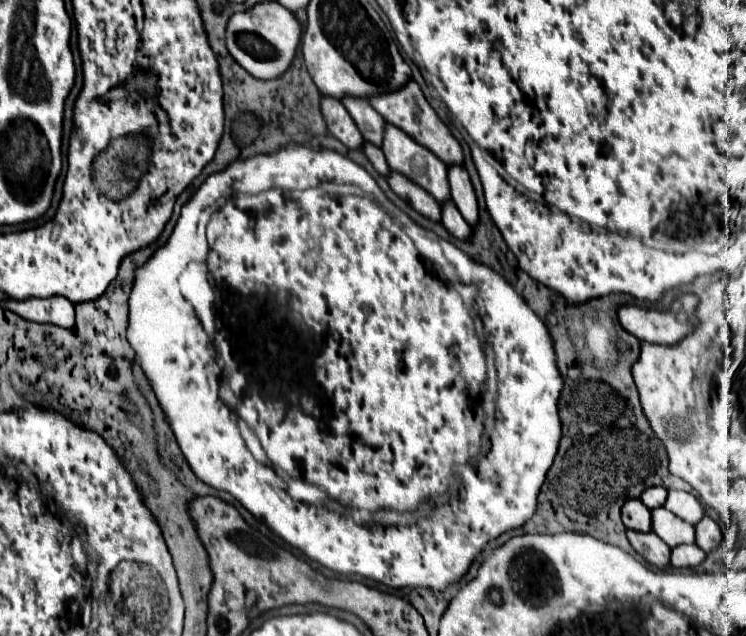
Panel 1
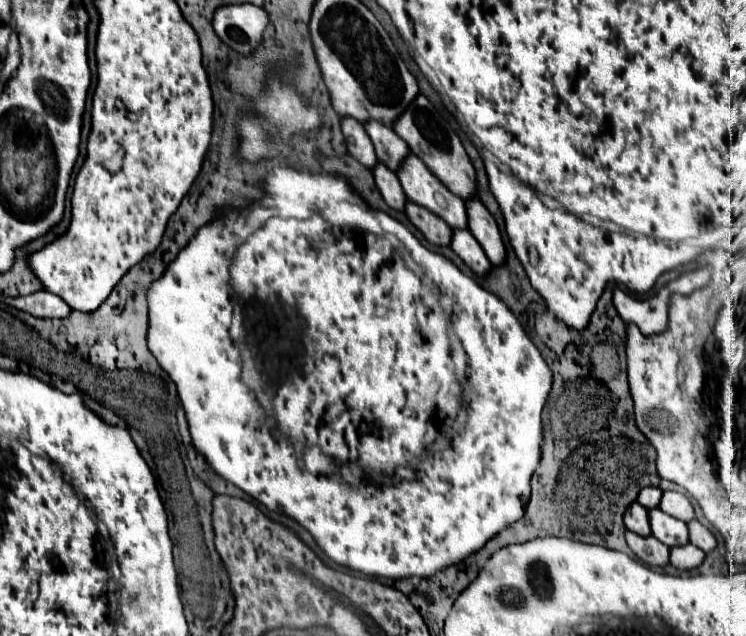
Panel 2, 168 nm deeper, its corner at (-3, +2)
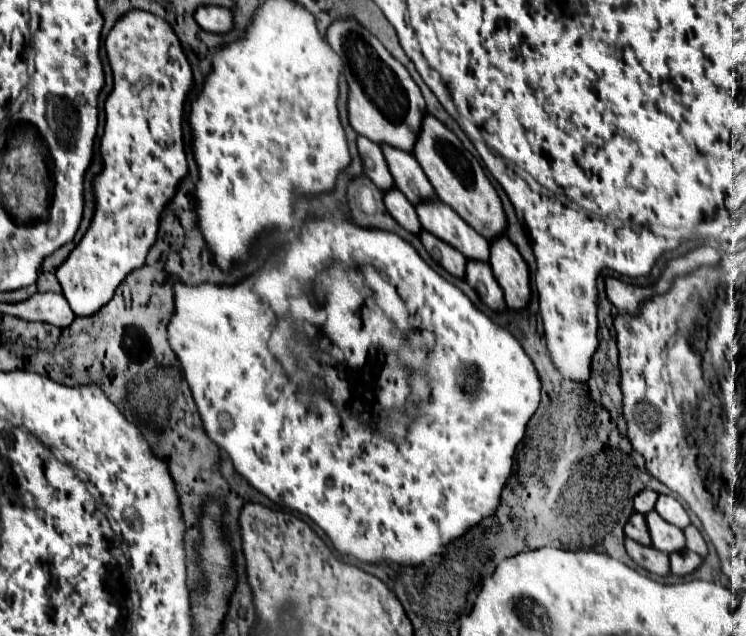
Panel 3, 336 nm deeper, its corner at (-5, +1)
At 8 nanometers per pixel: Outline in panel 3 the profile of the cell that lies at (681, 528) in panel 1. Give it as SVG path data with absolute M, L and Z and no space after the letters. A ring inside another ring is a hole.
M656 511L646 513L646 523L648 523L648 529L650 529L652 545L656 549L666 551L666 553L674 553L674 551L684 549L686 539L684 539L684 531L680 527L670 525Z

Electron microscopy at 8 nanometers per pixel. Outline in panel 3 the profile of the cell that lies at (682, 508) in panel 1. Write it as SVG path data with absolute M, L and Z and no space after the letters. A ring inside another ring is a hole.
M660 495L654 509L658 511L658 515L662 519L666 519L668 523L672 523L672 525L676 525L680 529L690 525L690 517L688 517L686 509L674 497L670 497L670 495Z

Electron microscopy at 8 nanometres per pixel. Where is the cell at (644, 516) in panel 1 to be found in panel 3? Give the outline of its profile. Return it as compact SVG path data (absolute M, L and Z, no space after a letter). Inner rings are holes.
M634 513L630 517L630 521L624 527L626 537L642 543L642 545L650 545L650 533L648 533L648 525L646 525L646 517L642 513Z

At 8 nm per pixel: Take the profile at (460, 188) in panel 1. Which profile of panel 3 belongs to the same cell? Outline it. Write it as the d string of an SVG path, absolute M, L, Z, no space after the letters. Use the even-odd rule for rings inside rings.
M498 235L498 239L496 237L492 239L490 267L498 285L504 291L506 305L526 307L526 299L530 299L528 265L506 235Z

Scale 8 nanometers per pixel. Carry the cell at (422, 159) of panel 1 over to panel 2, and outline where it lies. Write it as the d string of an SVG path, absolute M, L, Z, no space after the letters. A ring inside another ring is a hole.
M416 154L408 156L398 170L398 180L410 202L432 210L452 230L468 230L466 204L434 178Z

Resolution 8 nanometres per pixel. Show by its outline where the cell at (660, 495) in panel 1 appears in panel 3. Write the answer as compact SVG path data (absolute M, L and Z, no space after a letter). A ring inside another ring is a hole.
M644 489L644 491L640 491L640 493L638 493L638 497L634 499L634 509L636 509L638 513L644 513L644 515L646 515L648 511L652 511L652 509L654 509L656 499L658 499L658 493L656 493L656 491Z

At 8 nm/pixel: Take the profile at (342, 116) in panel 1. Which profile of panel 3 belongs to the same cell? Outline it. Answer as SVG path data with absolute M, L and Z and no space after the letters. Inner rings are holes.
M358 137L358 153L362 157L364 163L364 173L374 181L376 187L380 187L382 191L388 191L394 187L392 175L388 171L388 165L384 161L384 155L380 151L380 145L372 143L366 137Z

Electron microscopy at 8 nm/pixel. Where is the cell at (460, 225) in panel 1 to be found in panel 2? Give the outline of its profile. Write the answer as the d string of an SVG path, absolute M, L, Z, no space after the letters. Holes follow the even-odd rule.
M454 230L452 250L464 260L464 264L476 276L484 276L488 274L488 270L492 270L492 264L486 258L486 252L482 250L482 246L476 242L476 238L468 230Z

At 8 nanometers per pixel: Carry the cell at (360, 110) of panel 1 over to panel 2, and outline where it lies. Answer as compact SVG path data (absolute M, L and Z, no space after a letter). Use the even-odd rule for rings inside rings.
M370 120L368 124L364 124L374 148L376 148L376 156L382 164L386 164L392 172L396 172L400 168L400 164L404 162L404 158L408 158L410 148L408 144L404 144L404 140L392 130L382 126L380 122Z

